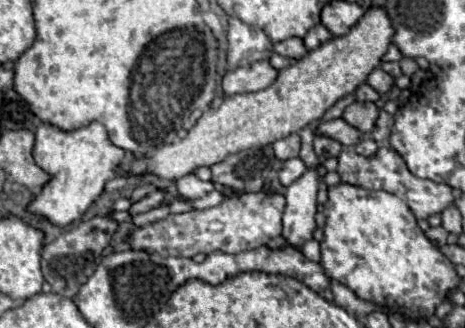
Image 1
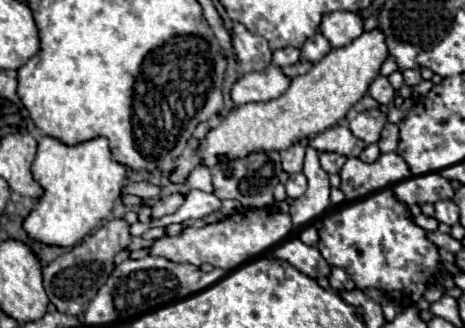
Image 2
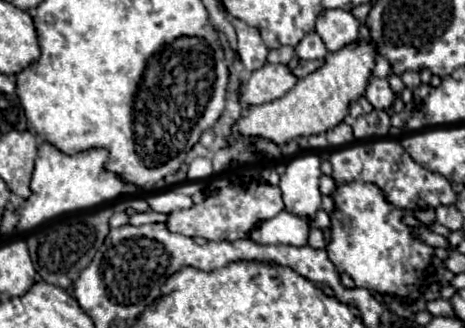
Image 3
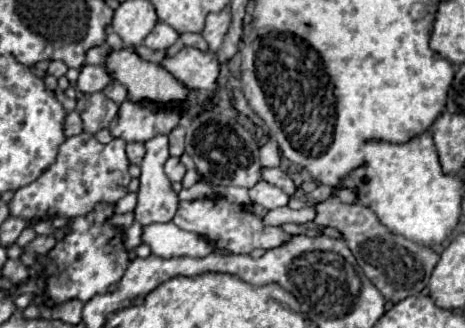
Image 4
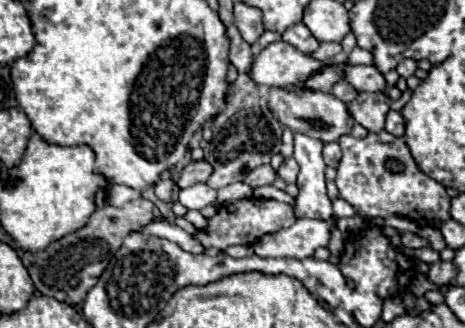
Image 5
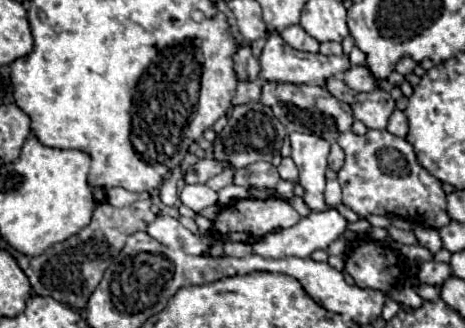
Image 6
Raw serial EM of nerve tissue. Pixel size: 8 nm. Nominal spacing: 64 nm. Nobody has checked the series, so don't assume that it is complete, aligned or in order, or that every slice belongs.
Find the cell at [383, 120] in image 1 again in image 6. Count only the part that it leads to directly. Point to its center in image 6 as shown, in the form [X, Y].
[398, 125]

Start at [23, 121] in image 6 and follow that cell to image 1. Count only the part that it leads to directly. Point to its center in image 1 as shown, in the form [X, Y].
[14, 151]

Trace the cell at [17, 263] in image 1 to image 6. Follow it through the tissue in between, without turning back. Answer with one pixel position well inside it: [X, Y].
[2, 284]

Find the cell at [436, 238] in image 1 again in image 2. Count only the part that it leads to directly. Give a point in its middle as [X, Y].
[429, 223]

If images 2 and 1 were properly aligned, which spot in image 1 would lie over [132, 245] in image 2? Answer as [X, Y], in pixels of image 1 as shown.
[127, 231]

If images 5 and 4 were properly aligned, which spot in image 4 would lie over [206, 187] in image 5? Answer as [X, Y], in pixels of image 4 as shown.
[258, 187]

